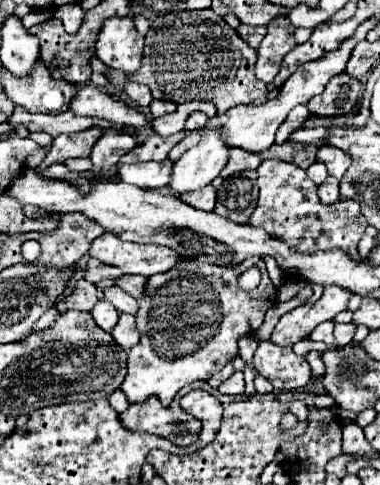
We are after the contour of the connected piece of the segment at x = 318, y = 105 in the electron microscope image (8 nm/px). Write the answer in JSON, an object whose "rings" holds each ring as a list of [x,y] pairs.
{"rings":[[[342,74],[342,76],[334,76],[326,90],[322,94],[318,94],[316,98],[312,98],[306,108],[310,110],[312,116],[340,116],[340,114],[348,114],[354,104],[360,100],[364,86],[360,80]]]}

